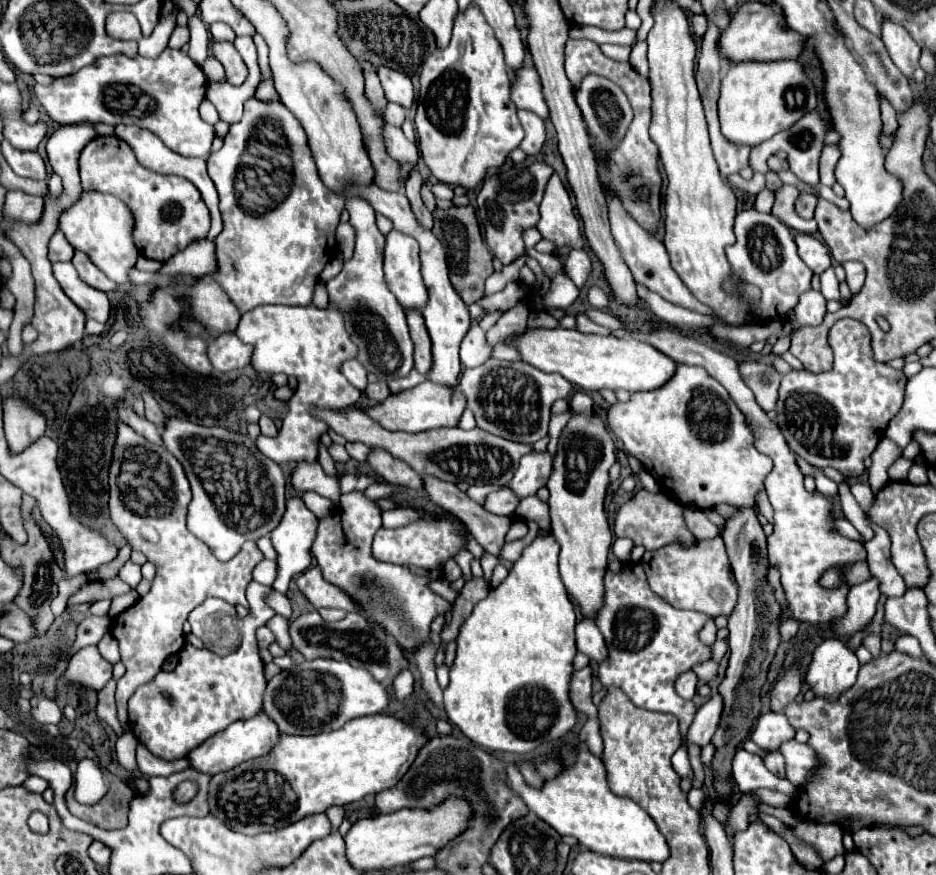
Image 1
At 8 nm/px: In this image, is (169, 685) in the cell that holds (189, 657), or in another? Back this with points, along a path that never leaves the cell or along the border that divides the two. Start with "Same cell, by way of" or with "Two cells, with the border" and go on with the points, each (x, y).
Same cell, by way of (176, 683)

